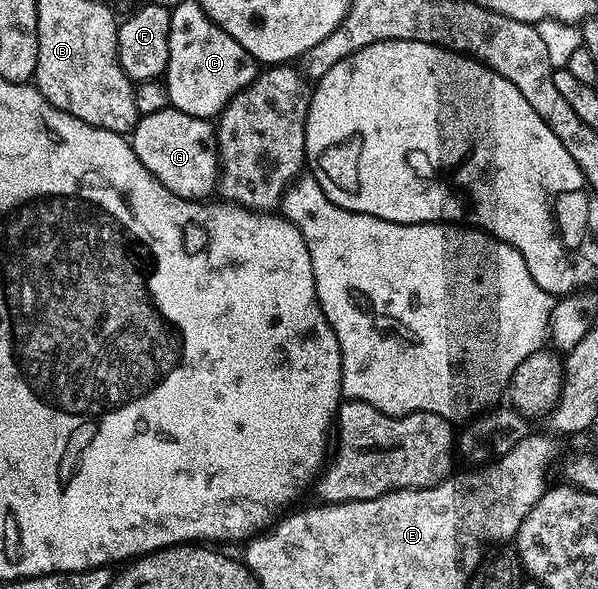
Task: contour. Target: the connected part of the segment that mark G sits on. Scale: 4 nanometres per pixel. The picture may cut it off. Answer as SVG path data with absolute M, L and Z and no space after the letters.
M169 107L157 110L157 114L140 116L129 133L129 139L141 166L165 186L165 190L173 190L177 198L206 201L210 192L216 191L219 183L219 150L215 147L215 130L211 120L202 120L193 114L185 114L181 110Z

